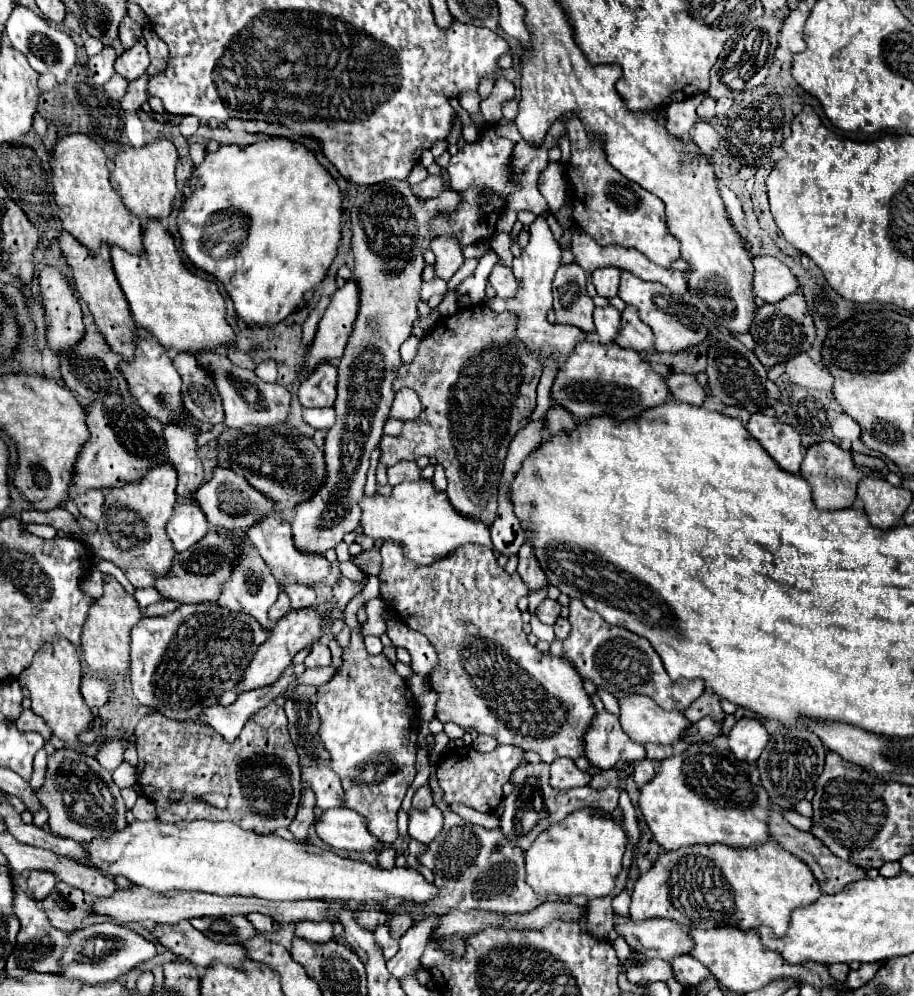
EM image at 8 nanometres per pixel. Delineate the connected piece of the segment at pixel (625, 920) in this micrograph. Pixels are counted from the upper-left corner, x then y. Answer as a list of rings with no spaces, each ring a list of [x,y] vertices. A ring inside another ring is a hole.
[[[613,916],[613,926],[619,936],[625,938],[631,950],[641,952],[651,958],[671,960],[683,954],[689,954],[693,940],[685,928],[679,928],[677,922],[665,918],[633,922],[629,916]]]

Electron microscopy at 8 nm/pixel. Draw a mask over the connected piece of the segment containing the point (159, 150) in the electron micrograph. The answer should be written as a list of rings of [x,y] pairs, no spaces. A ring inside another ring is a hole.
[[[155,140],[143,148],[127,148],[113,158],[111,186],[119,192],[125,206],[139,218],[167,218],[177,192],[175,184],[177,150],[169,140]]]

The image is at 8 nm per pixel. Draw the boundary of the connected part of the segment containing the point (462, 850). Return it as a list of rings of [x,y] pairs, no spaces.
[[[431,767],[429,787],[432,791],[434,805],[443,813],[443,830],[437,834],[437,840],[429,842],[425,852],[417,856],[417,862],[429,868],[435,876],[433,884],[441,888],[437,896],[429,904],[421,906],[421,920],[415,922],[407,934],[401,938],[401,950],[387,962],[387,970],[391,976],[401,980],[407,974],[417,974],[419,958],[437,930],[439,916],[451,910],[487,910],[501,914],[517,914],[531,912],[543,900],[537,896],[529,884],[525,882],[525,852],[517,848],[517,844],[509,844],[501,828],[487,830],[477,824],[469,824],[449,810],[443,800],[443,793],[436,777],[436,767]]]

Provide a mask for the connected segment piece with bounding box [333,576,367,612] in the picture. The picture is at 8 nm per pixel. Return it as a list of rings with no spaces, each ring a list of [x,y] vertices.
[[[343,576],[337,580],[337,584],[333,586],[333,599],[341,612],[344,612],[350,600],[365,588],[365,580],[367,578],[353,582],[353,580],[343,578]]]

